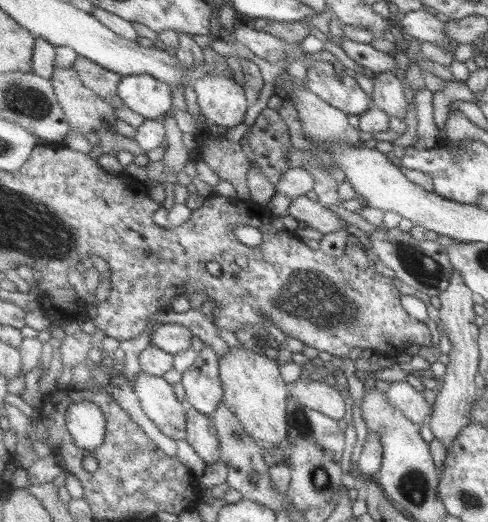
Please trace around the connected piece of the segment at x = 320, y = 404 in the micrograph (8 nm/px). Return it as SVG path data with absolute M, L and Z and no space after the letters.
M300 377L289 386L291 398L297 398L311 409L343 424L343 419L347 415L347 403L343 401L343 395L335 386L327 385L326 382L303 380Z

